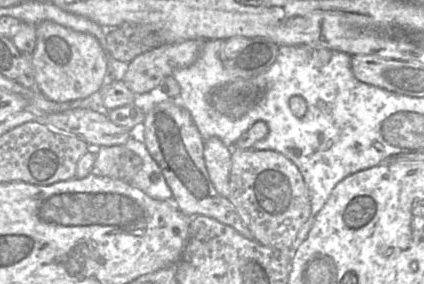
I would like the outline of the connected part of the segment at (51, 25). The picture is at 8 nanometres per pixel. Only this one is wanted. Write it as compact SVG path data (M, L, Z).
M43 21L36 27L36 47L31 54L37 89L53 102L85 99L99 92L110 82L107 54L92 35L66 28L53 21Z

